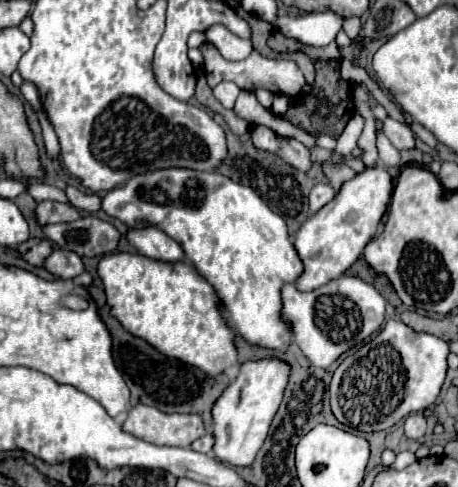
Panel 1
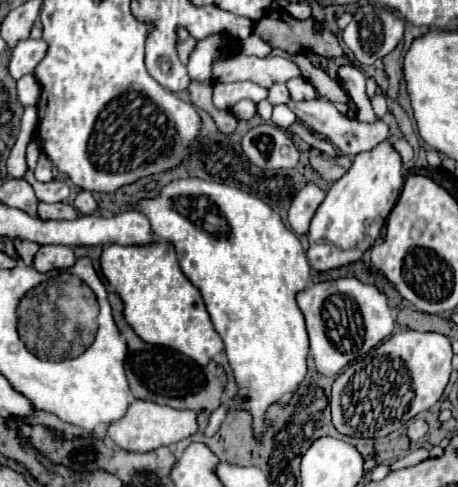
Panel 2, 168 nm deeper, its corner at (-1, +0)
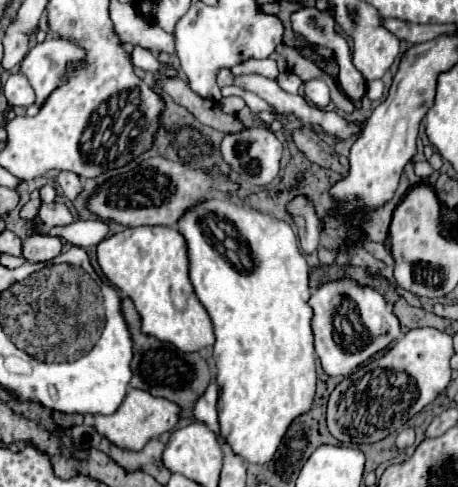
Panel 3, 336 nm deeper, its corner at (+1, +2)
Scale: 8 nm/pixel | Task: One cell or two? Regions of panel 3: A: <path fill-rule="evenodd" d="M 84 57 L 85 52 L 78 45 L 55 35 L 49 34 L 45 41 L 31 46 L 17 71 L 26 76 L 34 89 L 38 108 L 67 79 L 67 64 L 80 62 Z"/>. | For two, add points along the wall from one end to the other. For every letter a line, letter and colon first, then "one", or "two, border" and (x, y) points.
A: one

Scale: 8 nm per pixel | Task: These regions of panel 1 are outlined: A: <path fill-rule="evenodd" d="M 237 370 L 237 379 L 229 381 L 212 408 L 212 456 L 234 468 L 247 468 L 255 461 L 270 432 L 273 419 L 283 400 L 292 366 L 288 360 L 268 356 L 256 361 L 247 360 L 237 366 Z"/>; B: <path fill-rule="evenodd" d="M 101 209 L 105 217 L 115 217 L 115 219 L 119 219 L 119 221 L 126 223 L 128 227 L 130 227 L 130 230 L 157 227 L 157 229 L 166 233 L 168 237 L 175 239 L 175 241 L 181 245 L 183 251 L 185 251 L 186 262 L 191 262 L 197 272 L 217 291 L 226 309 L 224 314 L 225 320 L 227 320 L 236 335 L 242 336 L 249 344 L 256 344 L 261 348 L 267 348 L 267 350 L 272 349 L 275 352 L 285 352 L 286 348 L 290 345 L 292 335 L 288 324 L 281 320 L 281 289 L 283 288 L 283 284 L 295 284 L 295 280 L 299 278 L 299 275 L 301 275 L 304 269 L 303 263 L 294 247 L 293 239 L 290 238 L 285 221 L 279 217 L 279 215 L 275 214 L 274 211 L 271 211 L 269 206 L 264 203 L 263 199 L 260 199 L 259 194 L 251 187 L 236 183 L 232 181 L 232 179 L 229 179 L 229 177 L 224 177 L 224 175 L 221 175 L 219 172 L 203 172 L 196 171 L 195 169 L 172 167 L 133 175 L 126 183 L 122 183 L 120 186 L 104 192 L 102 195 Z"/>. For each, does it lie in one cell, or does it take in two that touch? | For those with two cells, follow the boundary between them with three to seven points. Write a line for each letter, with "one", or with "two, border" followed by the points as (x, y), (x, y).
A: one
B: one

